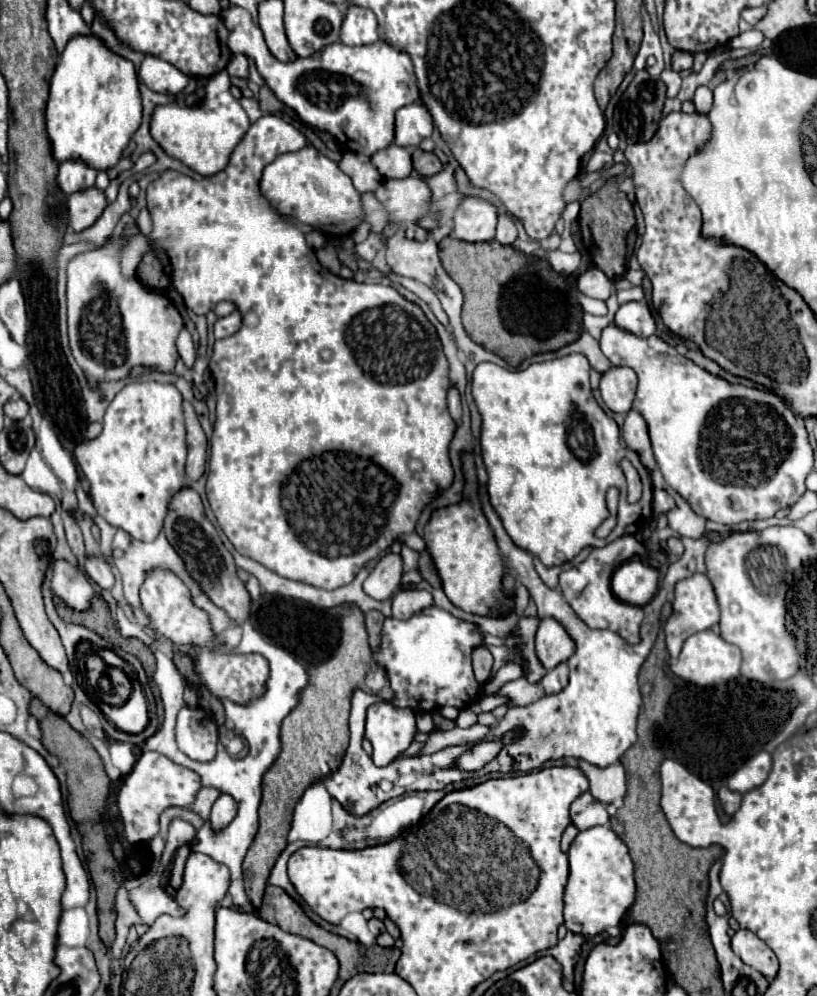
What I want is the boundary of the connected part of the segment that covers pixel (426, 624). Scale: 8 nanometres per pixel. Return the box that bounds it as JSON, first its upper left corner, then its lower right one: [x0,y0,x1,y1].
[373,605,481,713]

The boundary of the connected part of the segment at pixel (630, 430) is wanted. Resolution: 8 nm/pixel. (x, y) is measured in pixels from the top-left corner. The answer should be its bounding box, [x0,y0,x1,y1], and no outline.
[623,409,657,477]

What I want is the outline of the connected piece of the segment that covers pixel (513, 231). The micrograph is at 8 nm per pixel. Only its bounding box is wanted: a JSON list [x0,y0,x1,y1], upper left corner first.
[495,215,517,245]

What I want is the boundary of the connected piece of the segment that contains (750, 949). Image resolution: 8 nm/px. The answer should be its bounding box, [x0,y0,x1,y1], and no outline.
[731,929,779,979]

